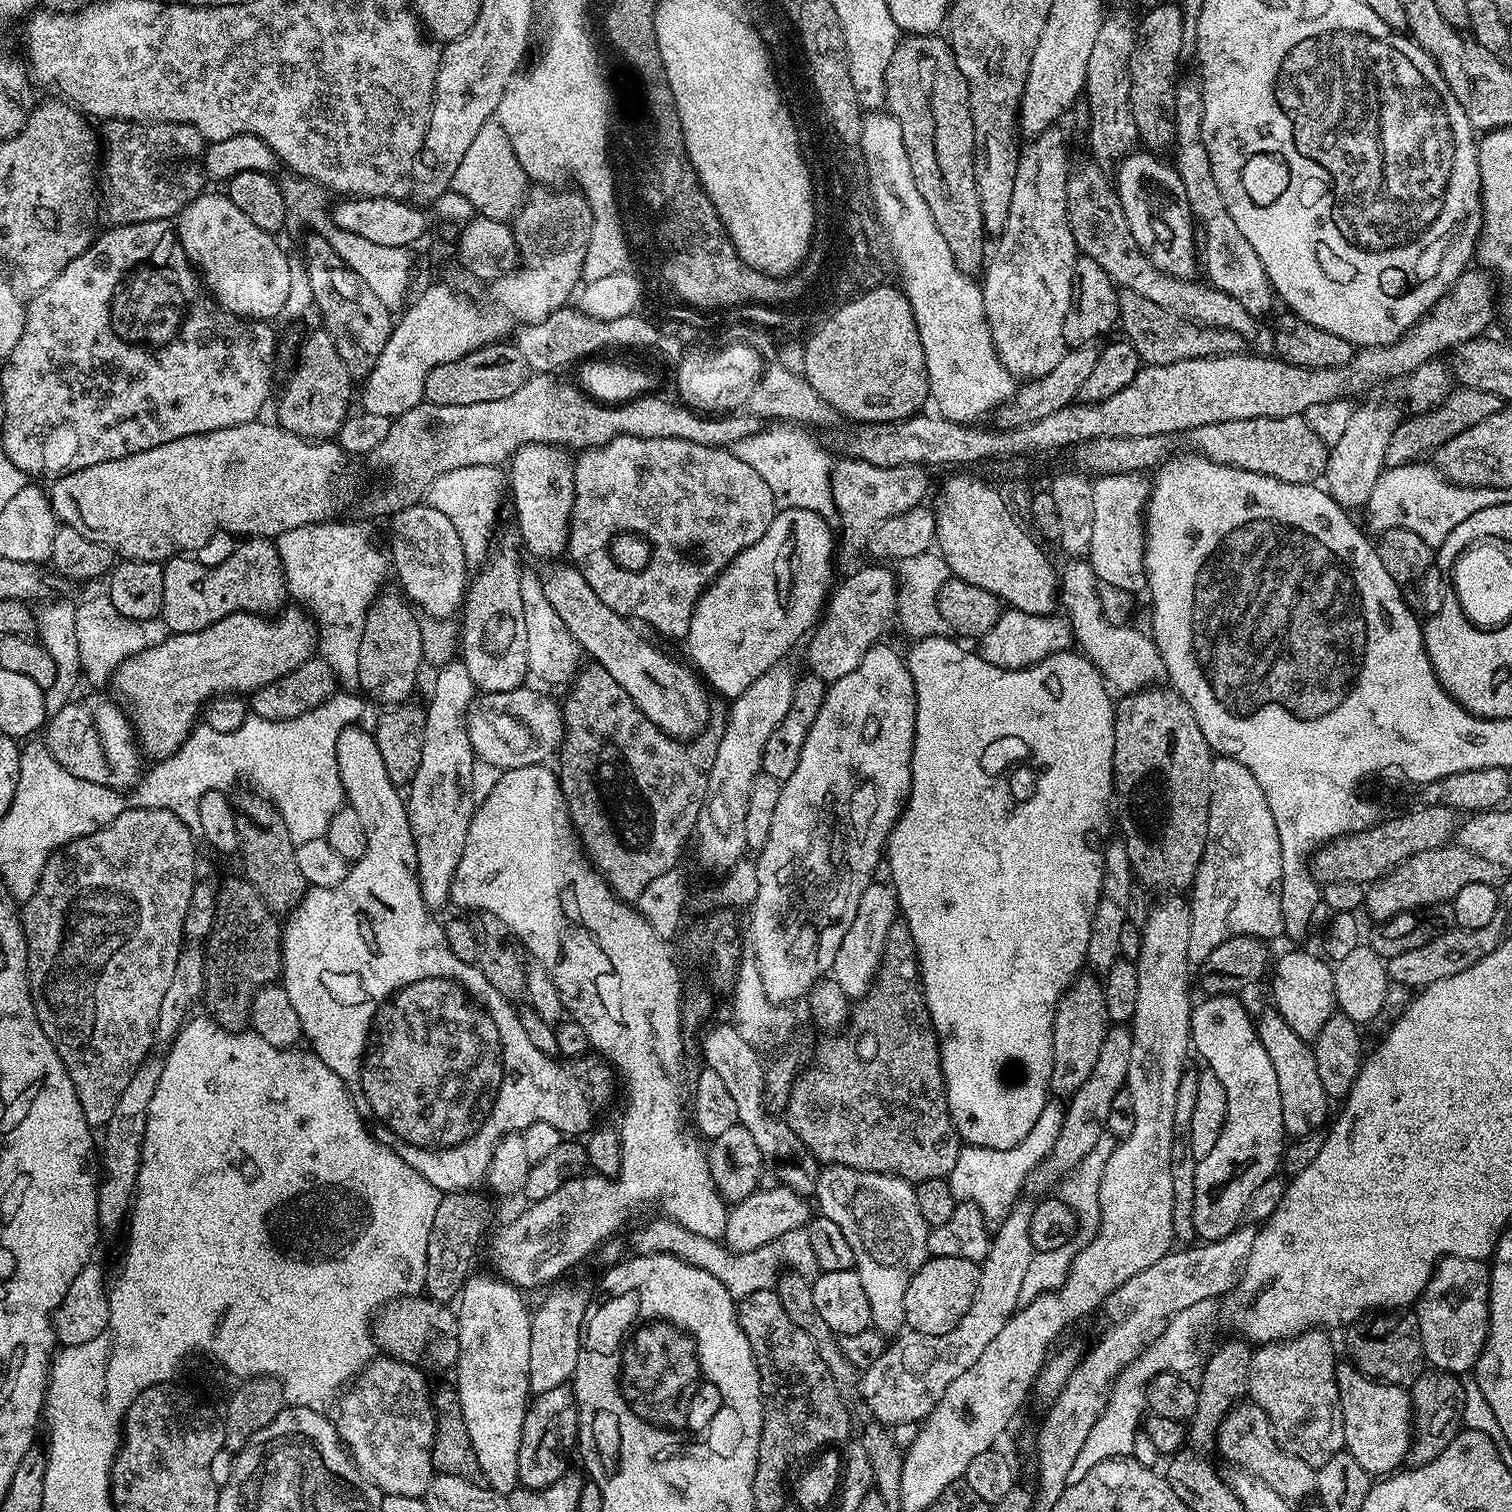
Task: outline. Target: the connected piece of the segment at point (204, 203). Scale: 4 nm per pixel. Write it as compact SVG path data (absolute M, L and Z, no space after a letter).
M211 190L205 191L203 194L193 198L193 200L181 210L180 215L175 217L174 227L176 236L180 239L182 250L186 254L186 258L198 269L205 289L211 293L221 308L226 309L227 312L232 312L236 316L242 316L245 320L272 322L277 319L279 311L285 306L286 293L289 291L289 257L287 255L284 256L283 250L276 245L277 237L273 235L273 233L258 230L258 226L254 226L254 222L250 222L250 218L246 218L246 214L242 214L242 210L238 210L238 206L234 206L234 202L230 202L227 195L220 193L219 196L218 193L211 192Z

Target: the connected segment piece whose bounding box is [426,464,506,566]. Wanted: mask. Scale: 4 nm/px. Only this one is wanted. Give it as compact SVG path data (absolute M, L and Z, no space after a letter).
M487 464L486 466L462 466L462 470L450 470L434 478L434 482L428 488L426 502L434 506L434 510L442 510L442 514L450 518L454 530L458 530L464 559L469 565L479 565L490 551L494 533L497 531L496 515L500 512L500 498L503 494L505 497L506 494L505 486L501 469Z

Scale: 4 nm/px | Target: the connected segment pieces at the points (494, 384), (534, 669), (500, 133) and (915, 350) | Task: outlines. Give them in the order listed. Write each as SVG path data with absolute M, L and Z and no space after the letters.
M504 343L488 344L485 348L474 350L462 358L454 358L454 362L442 362L434 366L434 370L426 374L424 400L438 406L470 406L470 402L498 402L498 398L510 398L514 390L518 390L527 382L530 369L526 358L522 358L522 354L516 349L515 343Z
M525 571L521 575L522 602L526 606L526 650L528 651L528 670L533 677L545 680L548 684L564 684L575 677L582 667L582 649L579 642L566 630L566 622L558 618L554 606L546 602L546 594L542 594L540 577Z
M491 120L478 130L477 137L470 142L461 165L454 172L450 190L470 201L474 210L491 220L503 220L513 217L524 203L528 189L528 179L521 169L517 155L514 154L506 132L497 121Z
M877 286L872 289L870 296L865 296L864 300L857 301L856 304L848 305L844 308L840 315L836 316L830 324L826 324L824 331L816 336L816 339L807 338L806 345L803 350L805 362L802 365L802 374L809 382L810 386L814 386L814 390L818 390L818 394L822 394L822 398L826 398L826 402L830 402L830 406L841 416L849 416L852 422L862 424L891 424L898 420L906 420L910 416L917 415L921 411L920 408L930 400L928 391L928 371L926 370L926 358L922 350L922 338L918 338L918 330L914 322L914 314L907 296L899 287L884 288L885 286Z

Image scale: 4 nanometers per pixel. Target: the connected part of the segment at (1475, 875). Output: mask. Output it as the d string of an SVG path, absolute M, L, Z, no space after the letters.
M1452 842L1443 848L1422 850L1422 854L1414 854L1397 868L1390 869L1382 878L1367 885L1363 907L1368 908L1369 914L1374 918L1373 921L1383 922L1403 912L1415 912L1417 908L1429 908L1432 904L1449 903L1458 894L1458 890L1462 890L1462 886L1470 886L1470 882L1486 882L1486 886L1499 890L1509 879L1510 874L1502 866L1498 866L1498 862L1489 862L1487 858L1482 858L1479 854L1474 854Z

